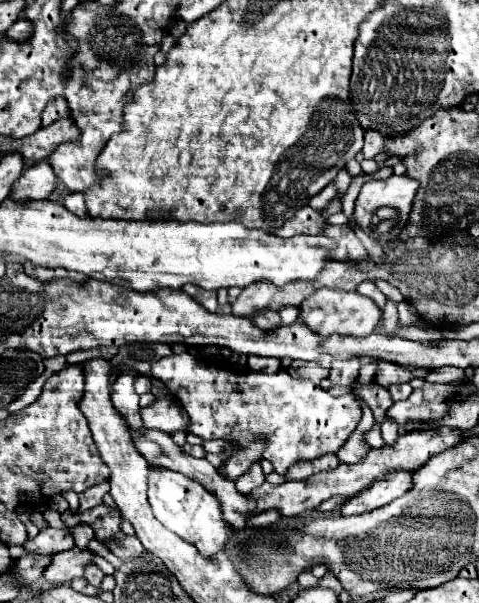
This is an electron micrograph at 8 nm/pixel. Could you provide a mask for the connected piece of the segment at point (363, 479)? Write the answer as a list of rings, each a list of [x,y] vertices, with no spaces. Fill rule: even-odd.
[[[449,428],[399,434],[399,438],[397,438],[397,442],[393,446],[385,444],[379,450],[371,448],[367,452],[367,456],[361,462],[357,462],[357,464],[339,464],[335,470],[322,471],[304,480],[286,481],[283,486],[273,486],[273,484],[265,482],[263,486],[259,486],[257,490],[253,490],[249,494],[249,498],[253,498],[257,502],[257,508],[253,510],[253,514],[261,514],[257,510],[273,510],[275,508],[281,516],[299,516],[303,512],[313,510],[321,502],[331,498],[331,496],[345,496],[345,498],[347,496],[355,496],[357,492],[363,490],[363,486],[369,486],[375,478],[385,476],[389,472],[395,472],[395,470],[417,470],[433,454],[439,454],[439,452],[447,450],[449,446],[455,446],[461,440],[463,440],[461,432],[449,430]]]

